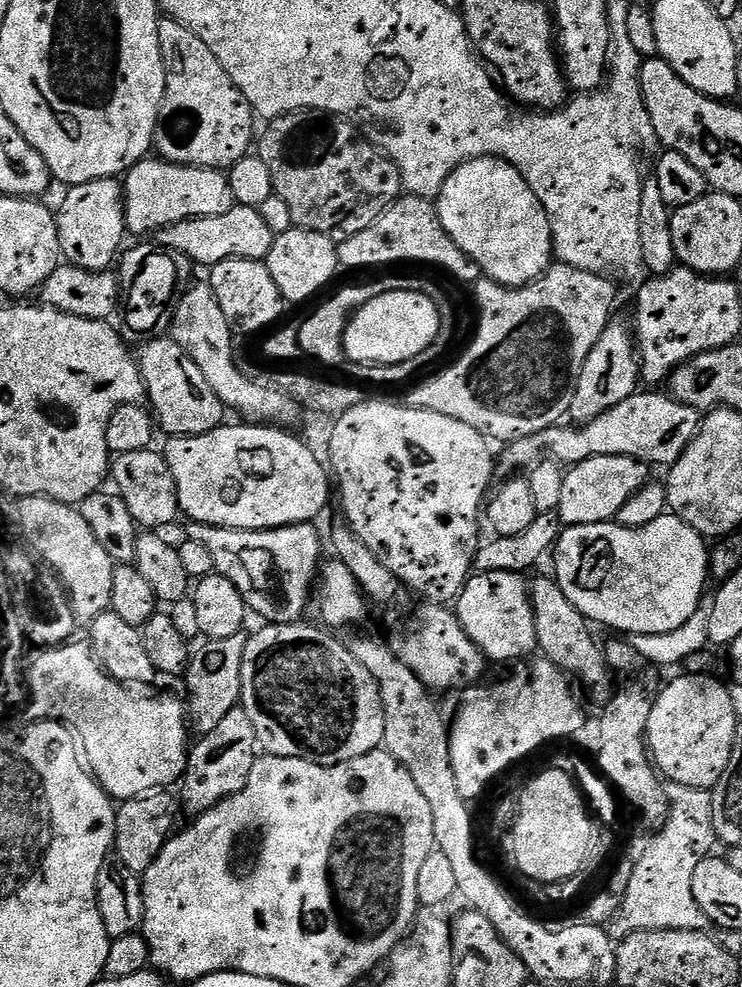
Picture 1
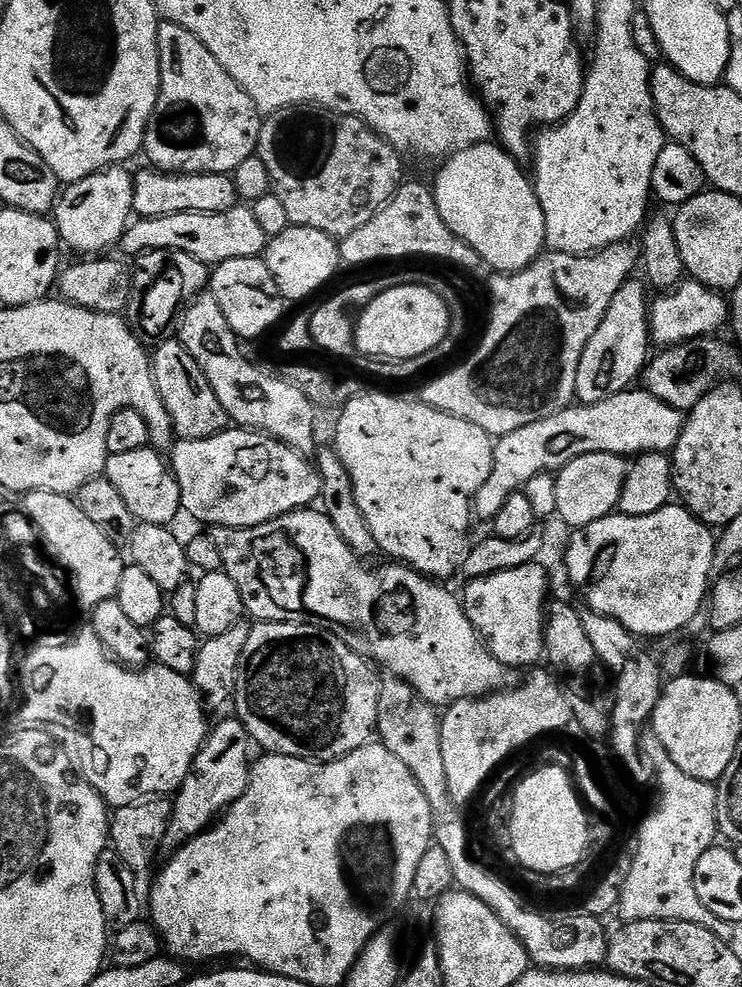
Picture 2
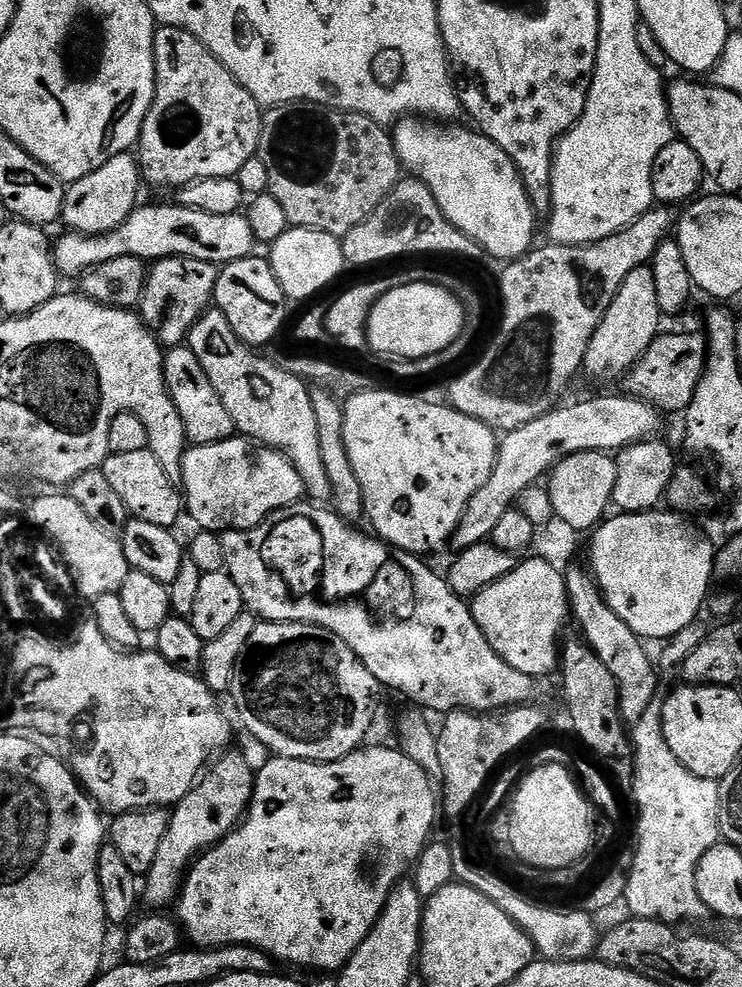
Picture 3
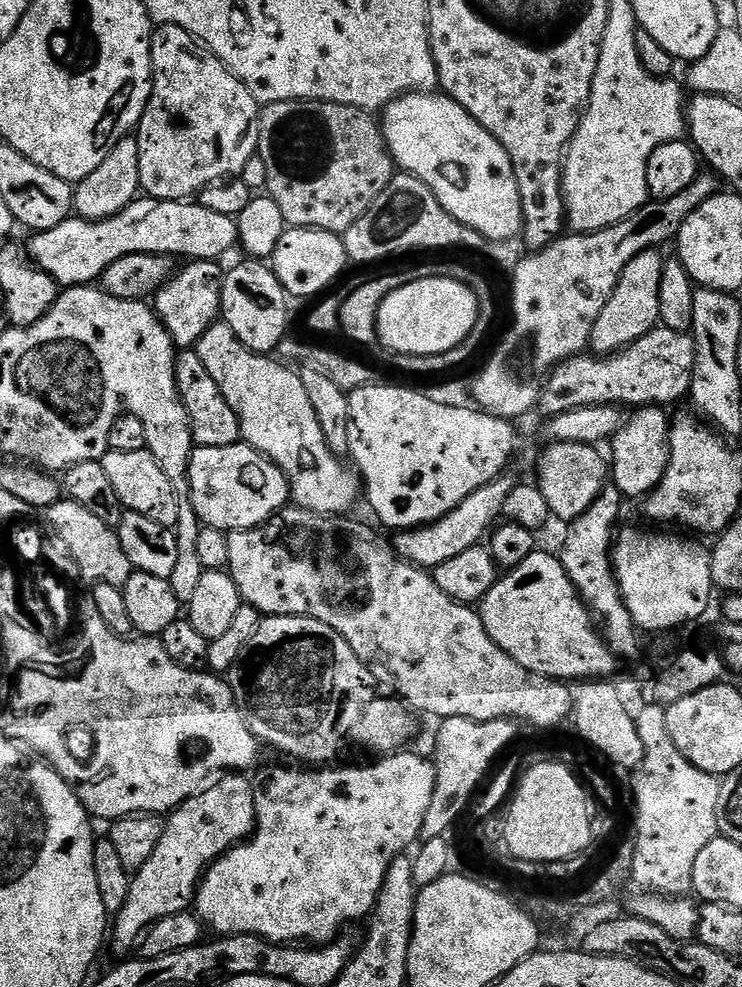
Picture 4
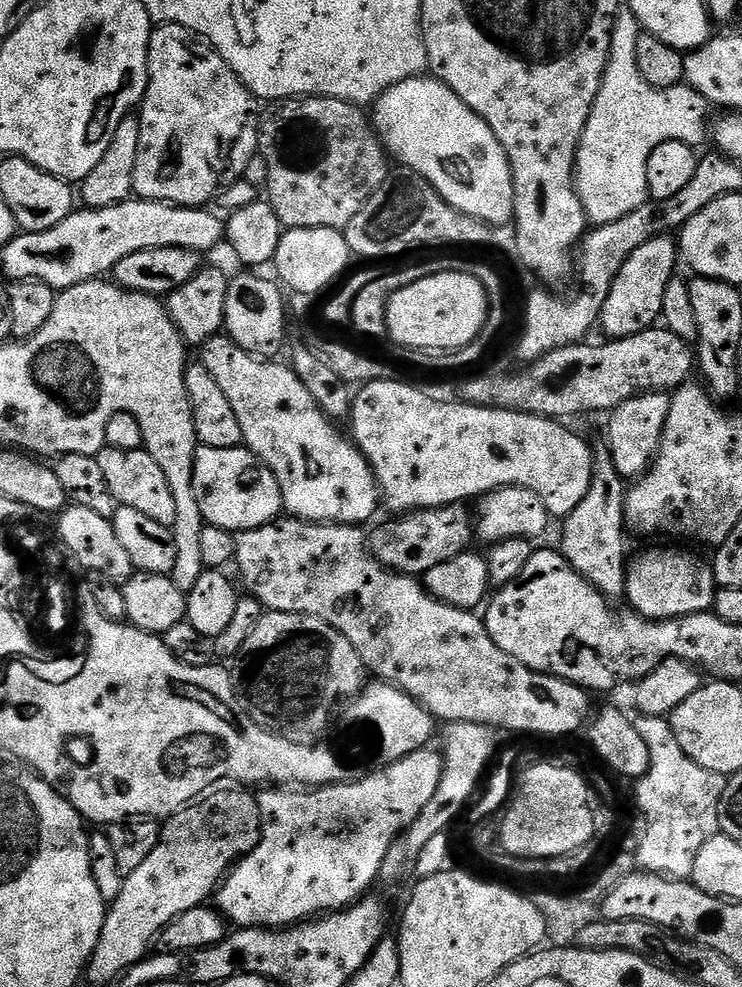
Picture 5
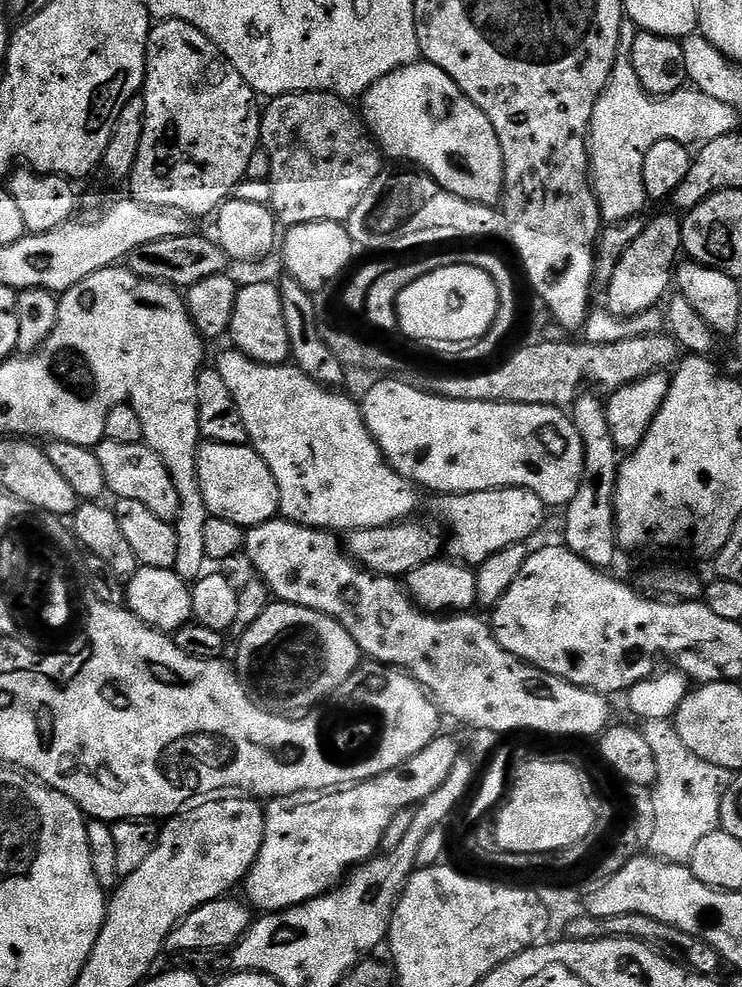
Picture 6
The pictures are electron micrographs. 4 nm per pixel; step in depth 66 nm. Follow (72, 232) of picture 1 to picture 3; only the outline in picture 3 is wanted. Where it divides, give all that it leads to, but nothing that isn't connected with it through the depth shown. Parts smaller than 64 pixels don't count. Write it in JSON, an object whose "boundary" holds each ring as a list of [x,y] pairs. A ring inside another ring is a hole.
{"boundary":[[[119,152],[117,156],[110,158],[110,162],[98,166],[94,174],[86,174],[86,178],[73,180],[67,185],[64,194],[63,223],[68,223],[67,227],[71,231],[80,232],[84,236],[101,236],[122,226],[122,222],[126,222],[126,218],[130,218],[132,211],[138,207],[139,200],[136,199],[140,196],[140,184],[142,185],[142,173],[139,159],[132,152]]]}

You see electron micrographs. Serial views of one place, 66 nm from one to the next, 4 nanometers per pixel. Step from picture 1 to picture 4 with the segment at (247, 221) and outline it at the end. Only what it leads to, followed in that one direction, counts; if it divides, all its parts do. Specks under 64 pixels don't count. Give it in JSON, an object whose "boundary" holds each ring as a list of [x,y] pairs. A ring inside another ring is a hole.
{"boundary":[[[137,198],[132,201],[126,210],[114,214],[105,220],[82,220],[79,218],[69,218],[58,226],[54,226],[45,232],[38,232],[29,235],[26,255],[50,278],[54,278],[56,283],[65,289],[79,288],[91,285],[99,281],[106,266],[110,262],[118,262],[118,258],[126,258],[126,254],[154,254],[155,256],[188,256],[189,261],[194,260],[214,260],[219,261],[220,256],[224,256],[233,247],[237,247],[240,235],[238,226],[233,217],[226,214],[218,214],[215,210],[206,210],[198,202],[185,202],[182,200],[153,200],[151,198]]]}

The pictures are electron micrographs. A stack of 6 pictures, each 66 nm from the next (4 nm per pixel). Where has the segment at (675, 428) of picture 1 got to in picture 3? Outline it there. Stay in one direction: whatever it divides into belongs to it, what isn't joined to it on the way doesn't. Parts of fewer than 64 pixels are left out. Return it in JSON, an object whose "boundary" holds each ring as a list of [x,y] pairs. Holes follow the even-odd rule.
{"boundary":[[[627,394],[596,396],[593,400],[567,404],[542,414],[542,418],[534,418],[534,422],[526,422],[526,426],[516,428],[499,441],[496,465],[490,478],[486,478],[484,485],[470,498],[456,532],[451,536],[453,549],[463,550],[485,543],[491,537],[496,523],[523,497],[524,491],[532,484],[541,483],[559,460],[579,452],[612,454],[639,440],[650,440],[661,435],[661,413],[646,402],[635,400]]]}

